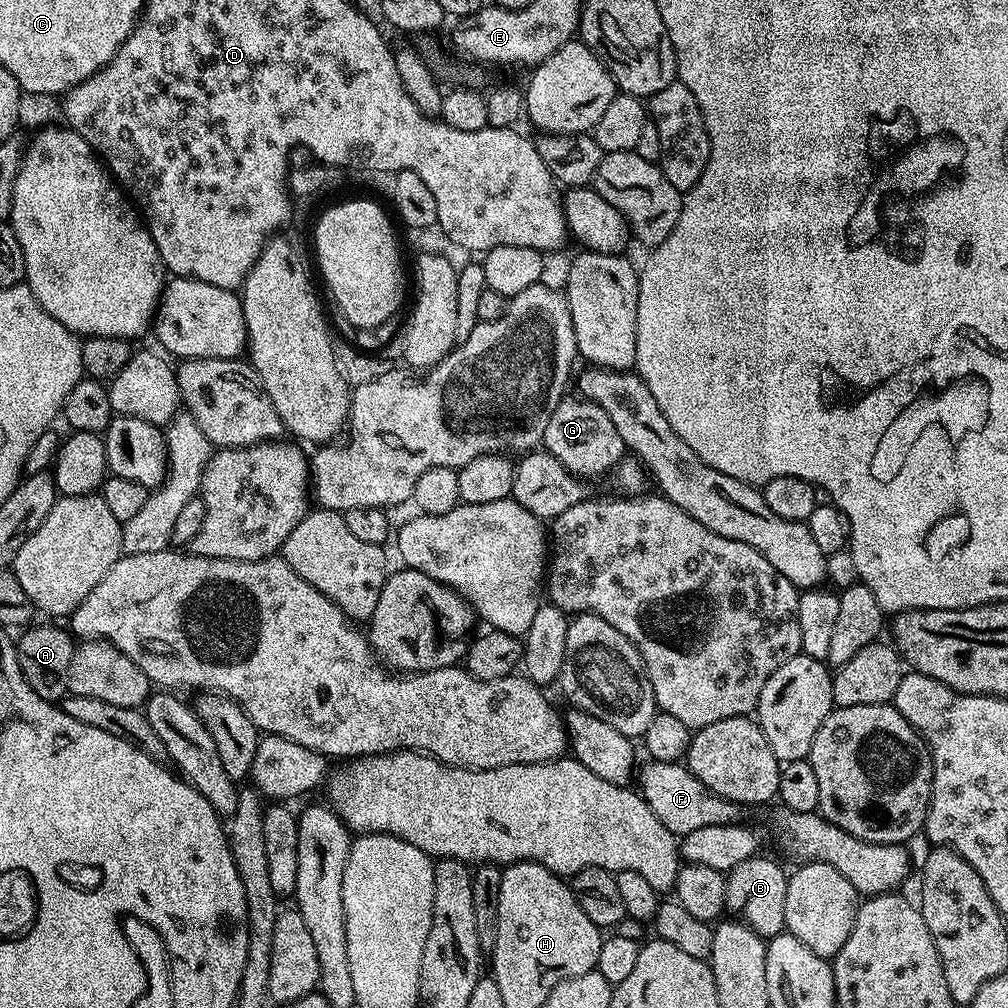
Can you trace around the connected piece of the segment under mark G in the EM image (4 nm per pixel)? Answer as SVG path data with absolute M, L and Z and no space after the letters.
M565 398L560 401L554 414L550 414L550 422L546 426L542 444L551 456L558 458L567 472L577 478L584 476L604 476L615 469L625 459L626 449L618 430L614 430L614 422L606 415L602 406L583 398Z

